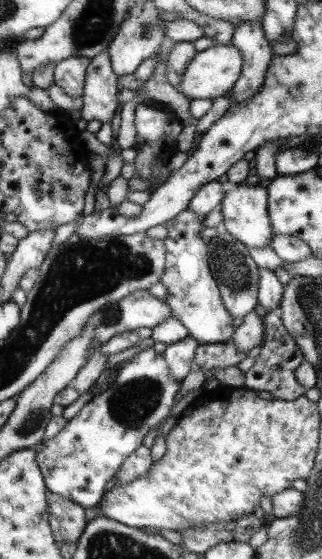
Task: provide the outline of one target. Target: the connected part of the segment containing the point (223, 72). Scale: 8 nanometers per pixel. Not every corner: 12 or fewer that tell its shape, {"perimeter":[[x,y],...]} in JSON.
{"perimeter":[[231,45],[197,51],[178,81],[188,99],[233,87],[241,54]]}

